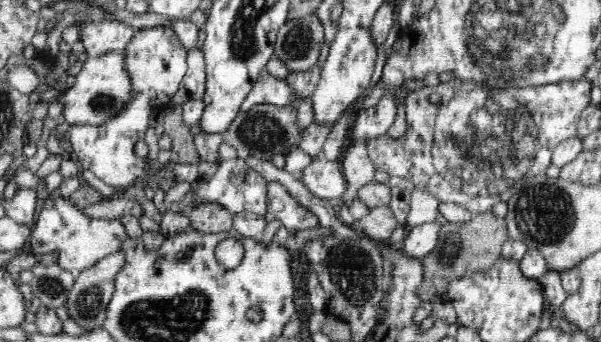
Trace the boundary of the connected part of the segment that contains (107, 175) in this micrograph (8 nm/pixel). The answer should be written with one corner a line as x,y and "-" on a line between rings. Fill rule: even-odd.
166,22
154,28
137,31
125,49
125,68
128,76
131,77
133,100
125,106
123,112
115,115
115,118
111,118
106,123
102,125
71,124
71,130
66,137
60,138
61,148
79,162
81,169
88,168
107,185
121,188
131,186
147,169
145,160
134,153
135,143
145,138
147,121
153,109
164,109
170,104
171,98
178,92
181,79
187,70
185,47
181,45
181,41

